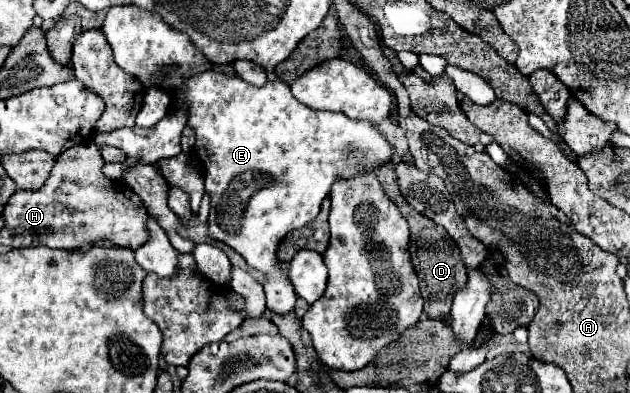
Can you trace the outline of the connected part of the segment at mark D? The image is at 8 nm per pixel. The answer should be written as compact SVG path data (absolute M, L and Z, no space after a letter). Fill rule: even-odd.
M392 161L380 163L380 167L374 169L374 173L380 179L386 195L398 205L400 213L404 215L404 219L410 225L410 255L412 255L412 265L420 277L420 289L422 289L422 297L424 297L424 313L432 319L442 319L450 313L450 303L454 299L454 293L466 283L468 269L462 261L462 255L460 255L458 247L454 245L454 239L446 233L446 229L442 229L428 217L422 217L422 213L416 213L414 209L410 209L410 205L406 205L406 199L402 197L402 193L398 189L398 179L396 179Z

